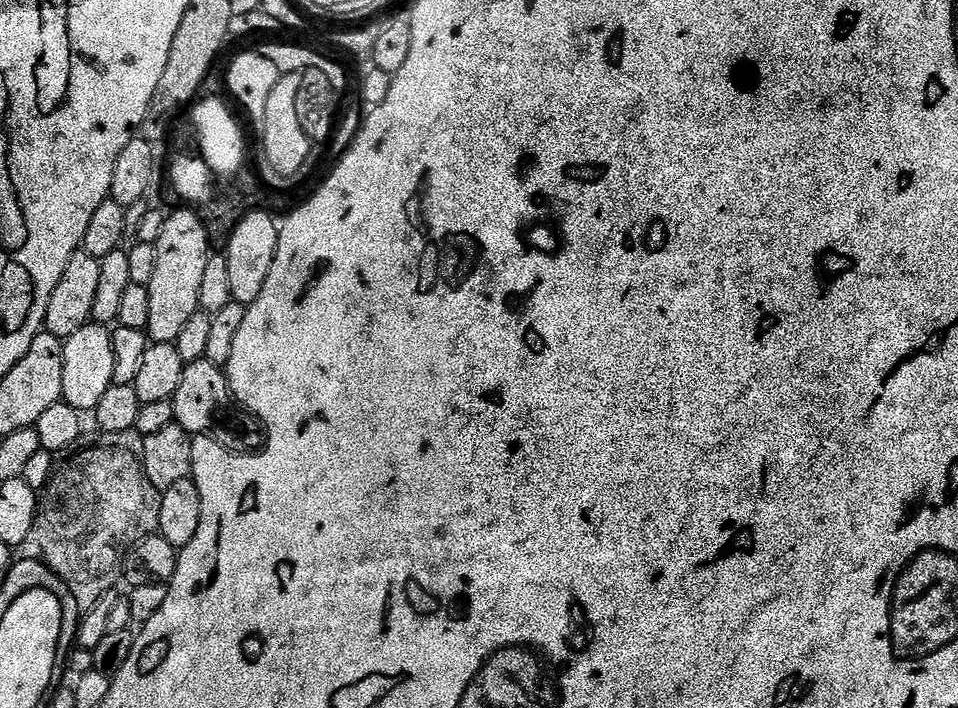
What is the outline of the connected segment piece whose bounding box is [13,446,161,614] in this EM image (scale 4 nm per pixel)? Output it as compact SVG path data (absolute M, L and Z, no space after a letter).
M95 446L85 448L77 451L72 461L65 466L64 469L57 471L49 480L48 485L36 505L36 517L34 518L34 526L30 526L30 534L26 534L26 542L20 542L16 548L13 549L13 561L34 560L36 562L44 563L49 570L68 586L72 596L76 600L80 612L86 613L91 609L97 607L100 599L109 595L112 588L121 581L123 575L124 557L127 556L129 550L136 545L138 541L147 536L155 536L160 530L160 498L161 493L157 492L156 488L144 476L144 469L141 468L141 457L131 452L128 448L102 448L103 446Z

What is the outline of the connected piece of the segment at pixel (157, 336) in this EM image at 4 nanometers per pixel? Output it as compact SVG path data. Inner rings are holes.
M195 211L176 212L165 219L164 229L155 245L158 262L154 265L154 278L148 284L150 322L146 331L151 343L175 344L186 322L200 311L198 293L210 255L204 224Z

